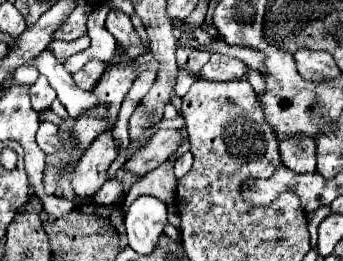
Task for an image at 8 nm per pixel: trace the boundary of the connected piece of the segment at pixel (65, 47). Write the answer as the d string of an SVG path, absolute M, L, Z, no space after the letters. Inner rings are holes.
M86 34L86 36L82 36L82 38L78 38L78 40L74 40L74 42L64 42L64 40L54 40L46 50L50 50L58 60L66 60L66 58L70 58L72 54L76 54L76 52L82 52L82 50L86 50L90 46L90 36Z

